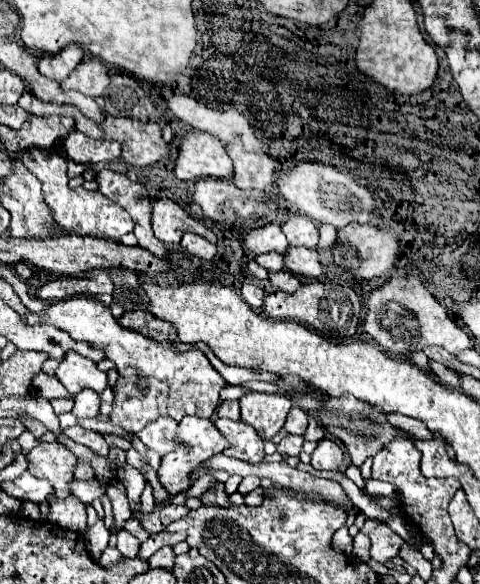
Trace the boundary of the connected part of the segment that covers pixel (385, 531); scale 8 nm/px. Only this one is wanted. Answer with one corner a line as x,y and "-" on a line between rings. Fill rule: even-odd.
366,519
366,535
372,541
370,545
372,559
380,563
388,563
392,557
396,557
400,551
400,545
404,543
404,539
398,537
388,525
374,519

